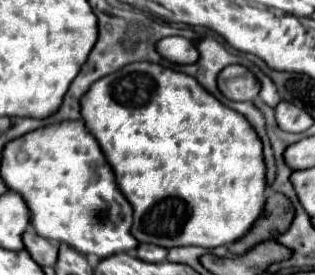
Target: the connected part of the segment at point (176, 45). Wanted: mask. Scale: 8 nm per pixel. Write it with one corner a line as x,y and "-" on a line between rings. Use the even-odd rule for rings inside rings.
166,37
158,43
158,53
172,61
172,63
180,63
180,65
192,65
200,59
200,53
196,49
196,45
184,37

